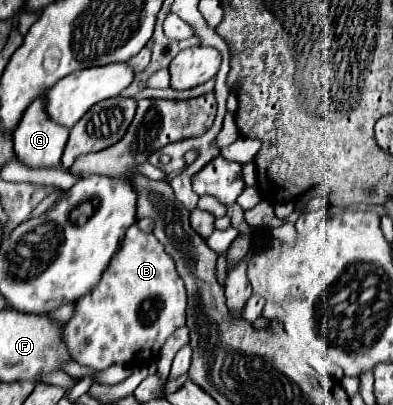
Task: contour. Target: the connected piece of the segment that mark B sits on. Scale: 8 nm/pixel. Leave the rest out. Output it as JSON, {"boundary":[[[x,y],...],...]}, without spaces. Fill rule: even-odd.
{"boundary":[[[131,225],[125,233],[123,245],[111,259],[101,281],[91,293],[75,301],[73,317],[63,325],[63,343],[71,353],[71,359],[93,371],[105,371],[111,365],[157,359],[165,339],[181,325],[185,325],[187,295],[181,277],[175,271],[173,259],[165,253],[163,245],[153,233],[143,233],[137,225]]]}

